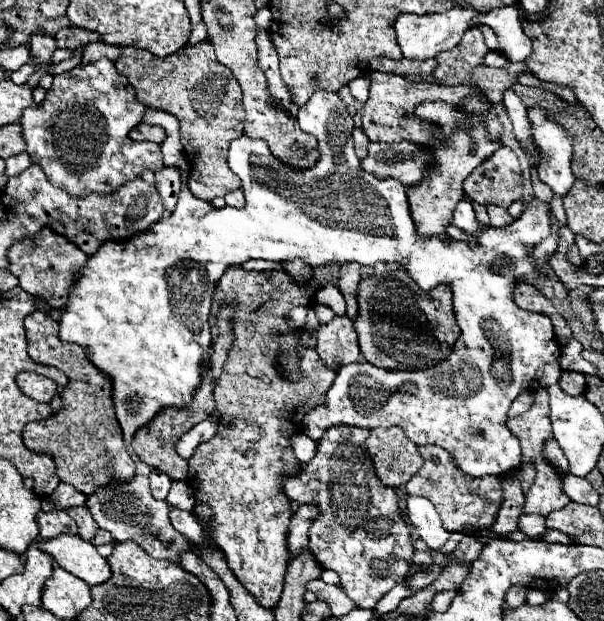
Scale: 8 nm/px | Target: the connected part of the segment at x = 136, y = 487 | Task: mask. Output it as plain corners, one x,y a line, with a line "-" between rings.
135,475
135,477
127,479
127,483
99,487
99,491
95,491
87,497
85,505
91,511
95,523
101,529
107,529
109,533
113,533
115,541
131,539
131,541
139,543
151,557
179,563
179,555
183,551
191,551
191,545
187,543
187,539
183,539
183,535
179,535
179,531
175,531
171,527
167,501
157,501
151,495
149,479
143,475

